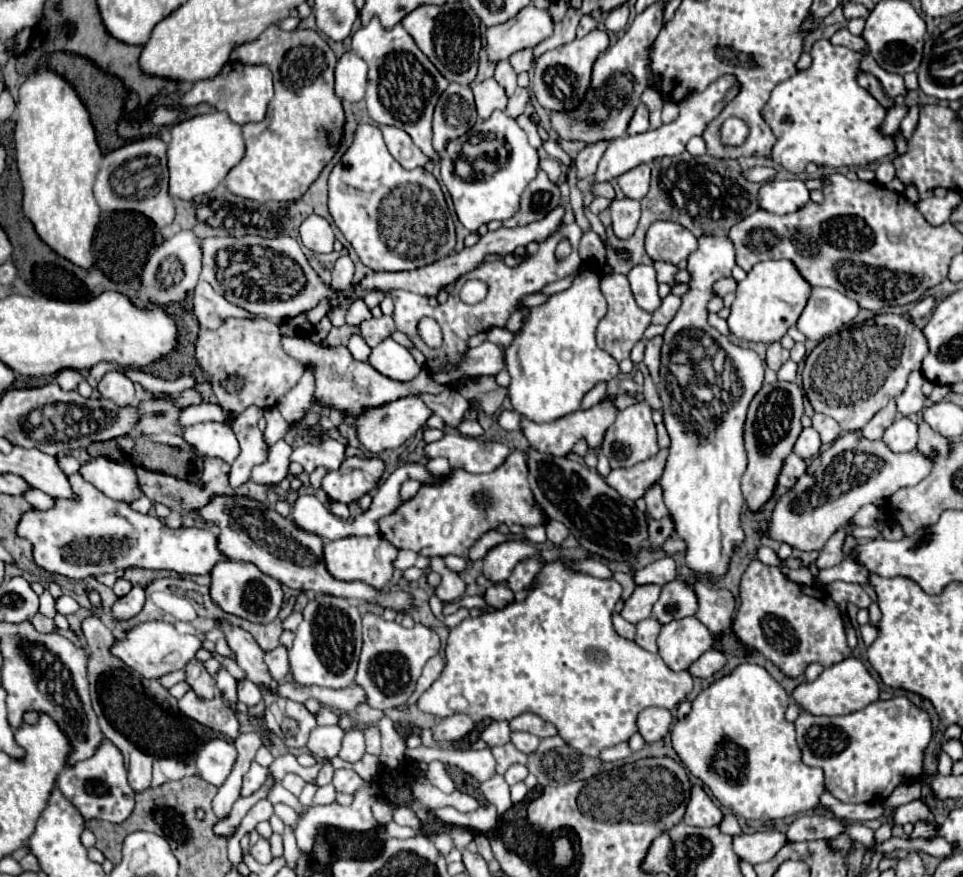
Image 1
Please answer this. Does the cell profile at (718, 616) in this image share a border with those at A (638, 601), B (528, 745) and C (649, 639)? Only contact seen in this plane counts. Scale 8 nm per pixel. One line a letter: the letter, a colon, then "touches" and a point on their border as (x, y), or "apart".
A: apart
B: apart
C: apart

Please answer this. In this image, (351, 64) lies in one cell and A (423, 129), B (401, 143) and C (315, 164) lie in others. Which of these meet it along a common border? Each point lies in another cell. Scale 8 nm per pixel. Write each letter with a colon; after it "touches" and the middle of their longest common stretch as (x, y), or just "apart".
A: touches (367, 70)
B: apart
C: touches (333, 82)

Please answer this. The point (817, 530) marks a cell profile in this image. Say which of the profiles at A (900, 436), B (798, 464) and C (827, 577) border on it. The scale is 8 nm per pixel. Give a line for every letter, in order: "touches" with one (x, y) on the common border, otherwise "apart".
A: touches (893, 450)
B: touches (796, 479)
C: apart

